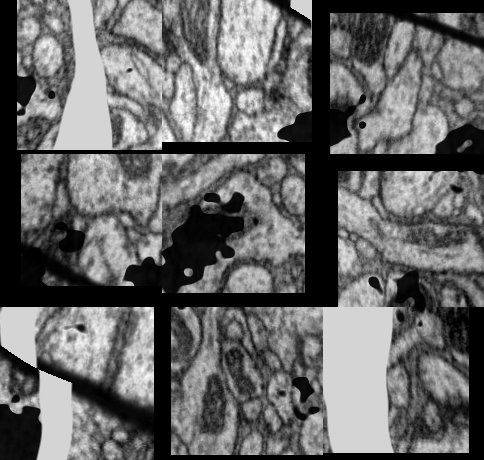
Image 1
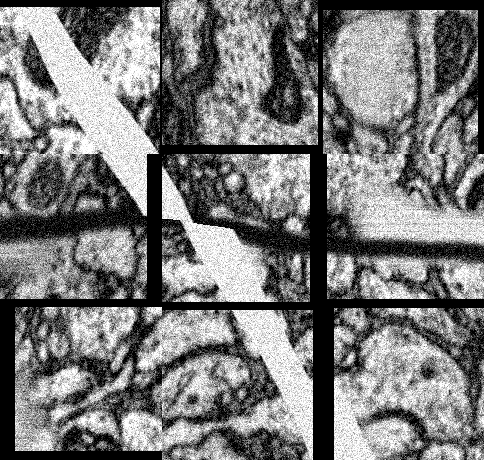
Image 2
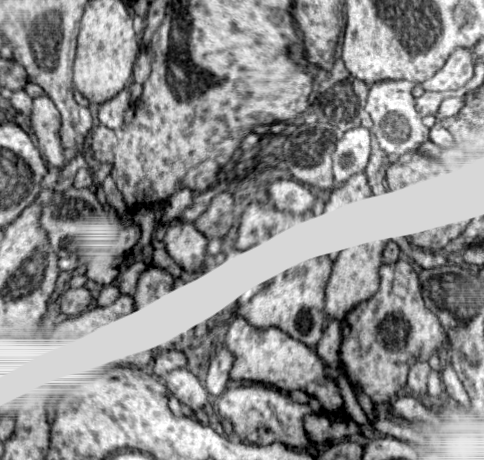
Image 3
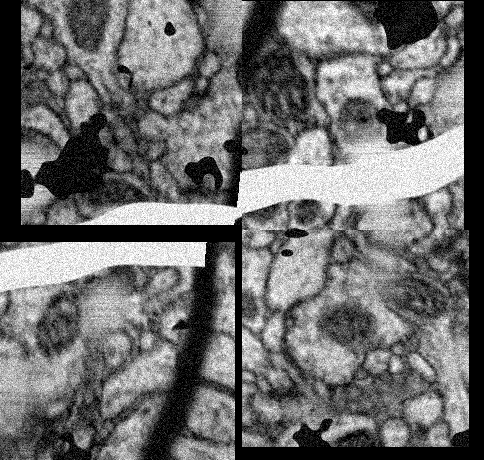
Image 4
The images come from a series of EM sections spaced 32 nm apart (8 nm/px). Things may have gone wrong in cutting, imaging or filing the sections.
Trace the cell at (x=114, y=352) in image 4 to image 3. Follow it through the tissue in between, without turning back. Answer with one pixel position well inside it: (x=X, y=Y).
(x=75, y=300)

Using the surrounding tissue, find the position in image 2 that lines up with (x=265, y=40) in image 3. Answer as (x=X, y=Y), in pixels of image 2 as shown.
(x=225, y=46)

